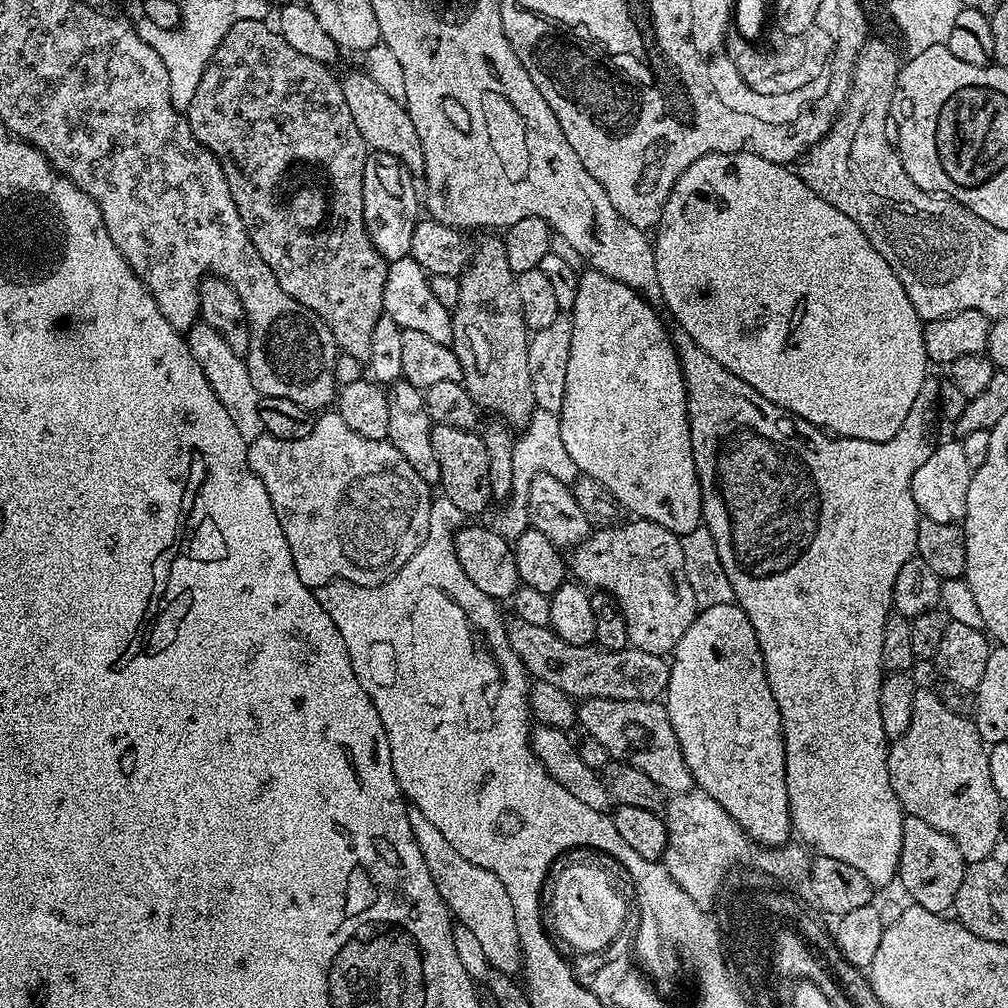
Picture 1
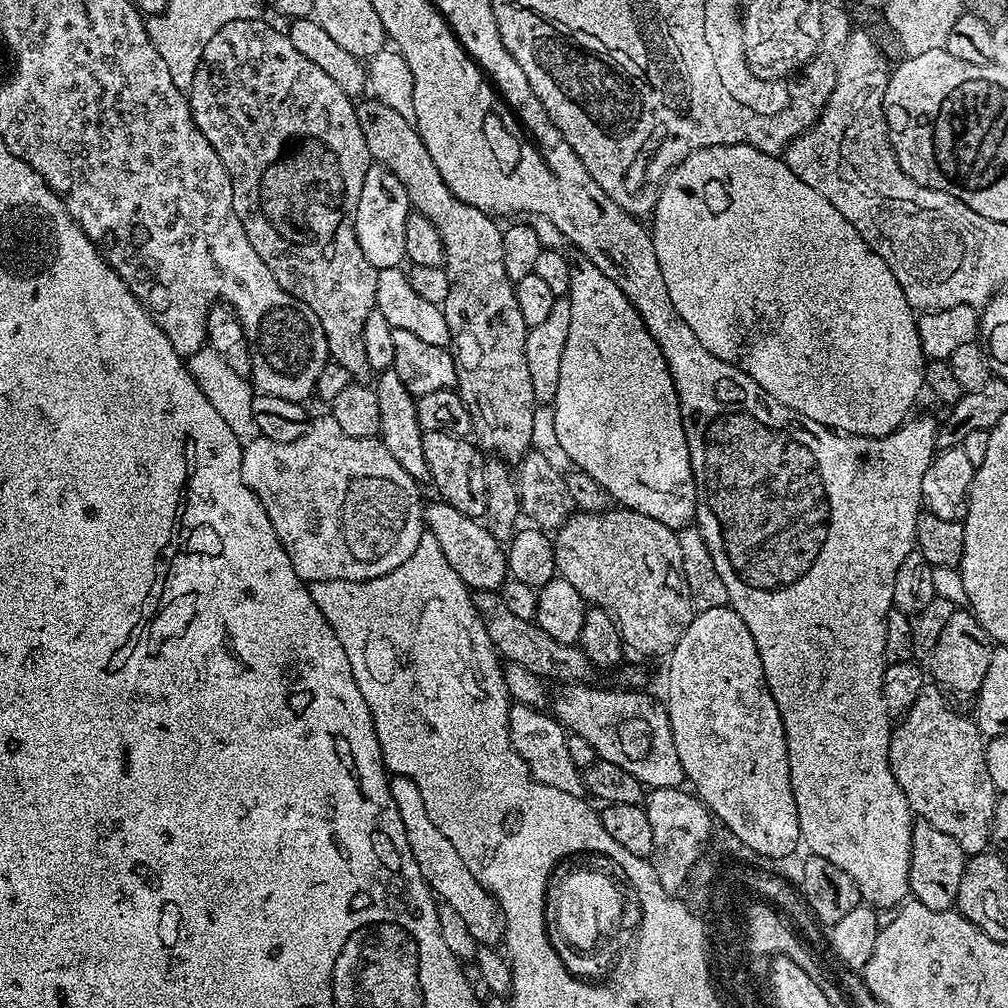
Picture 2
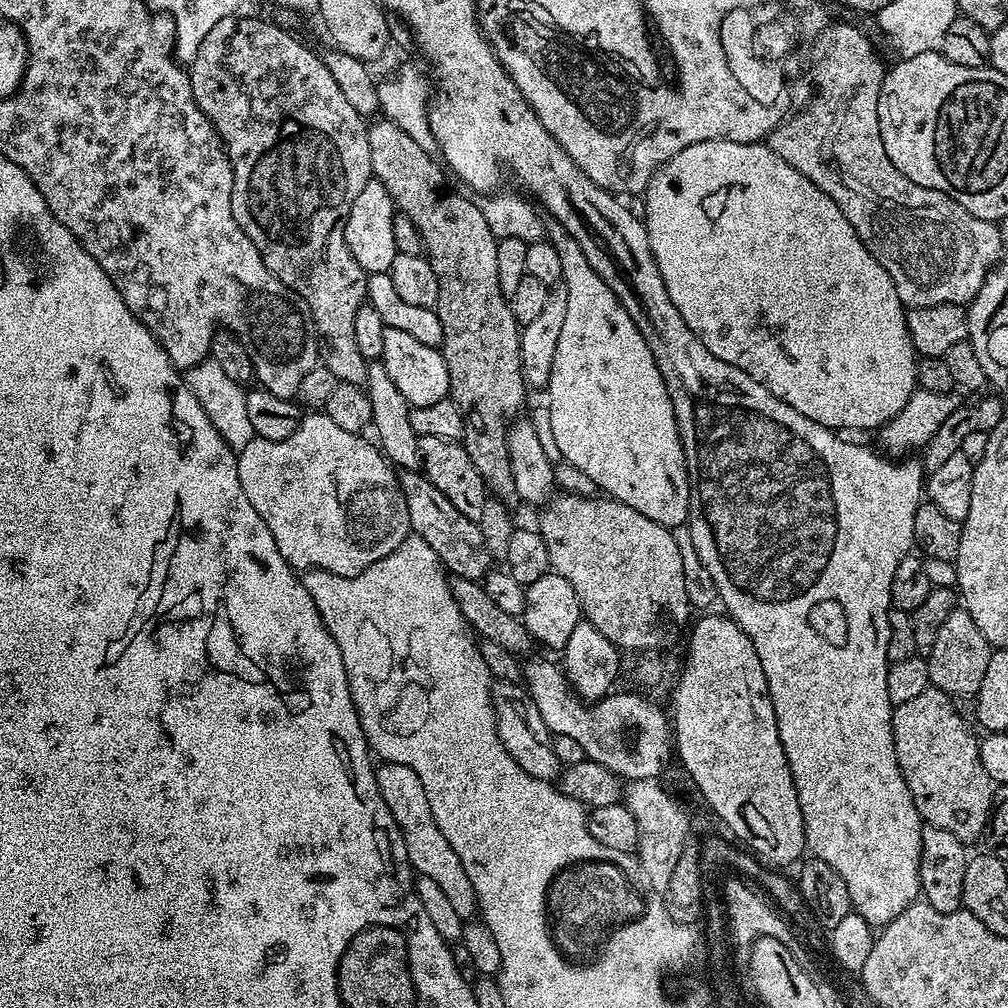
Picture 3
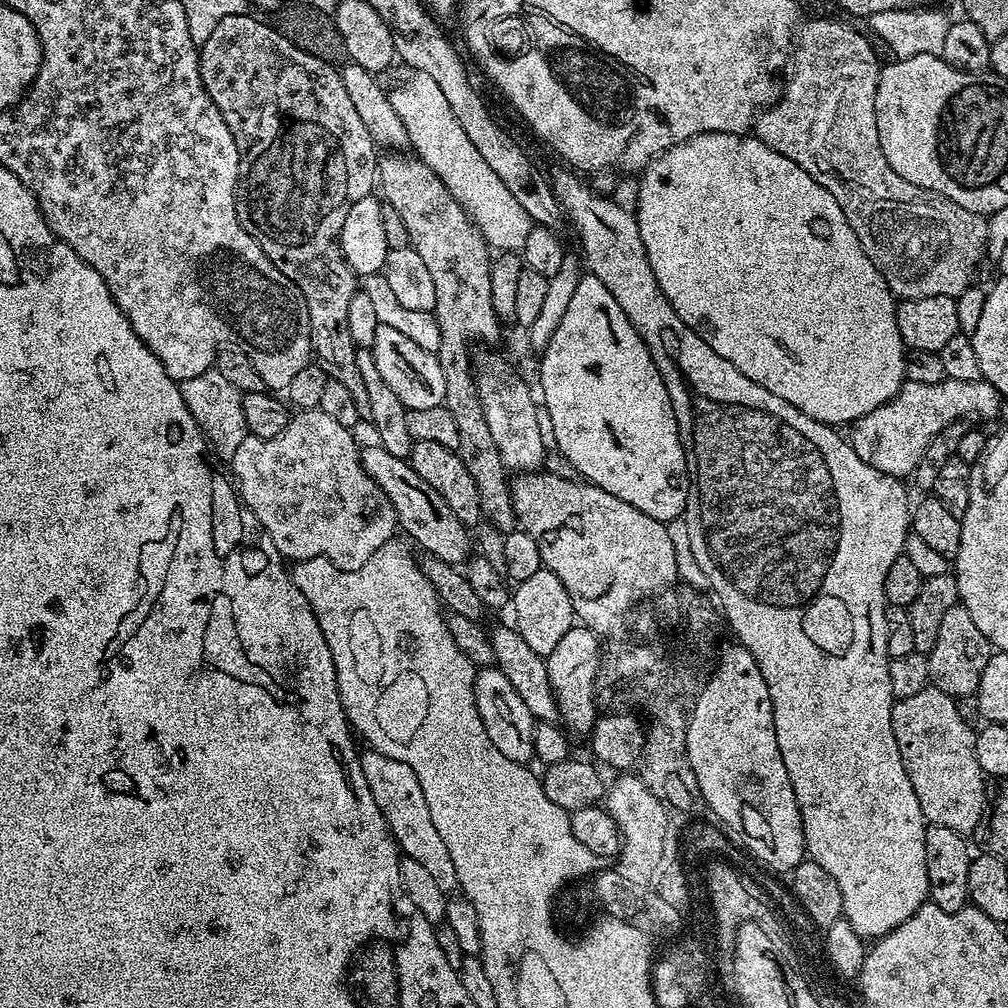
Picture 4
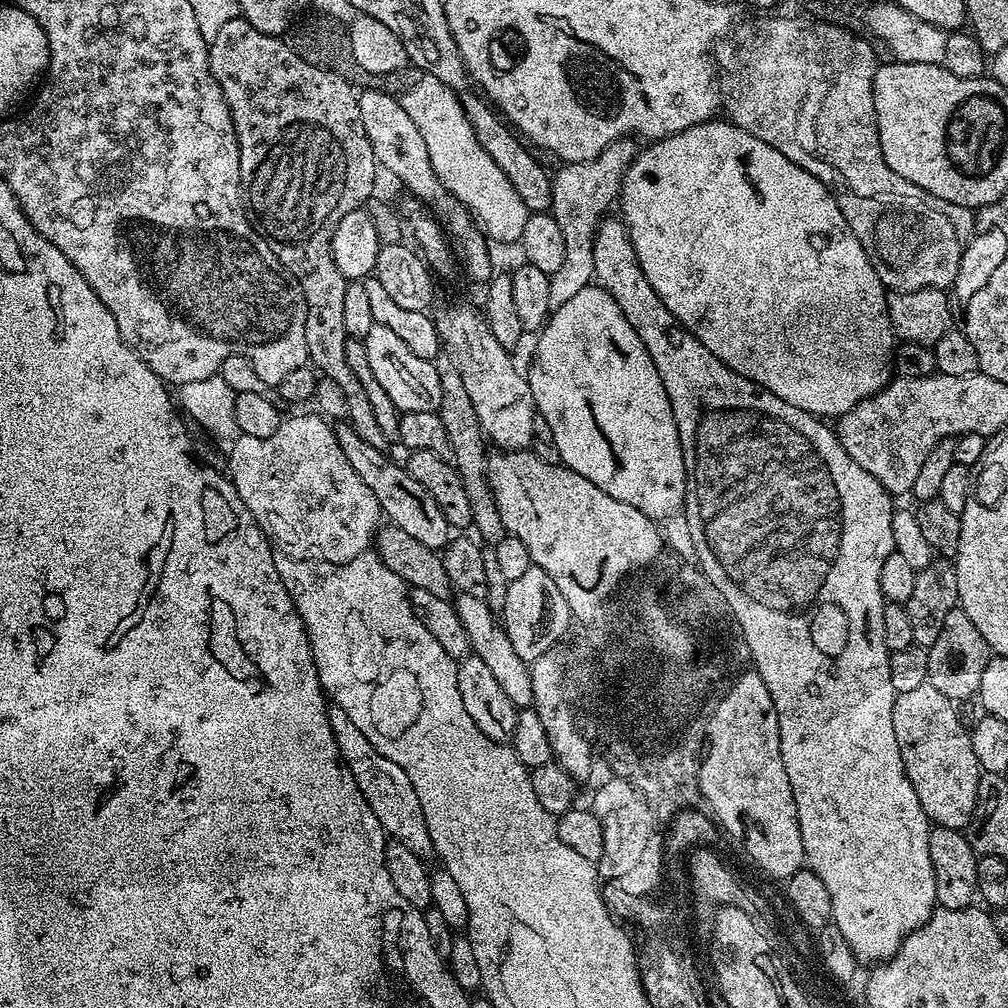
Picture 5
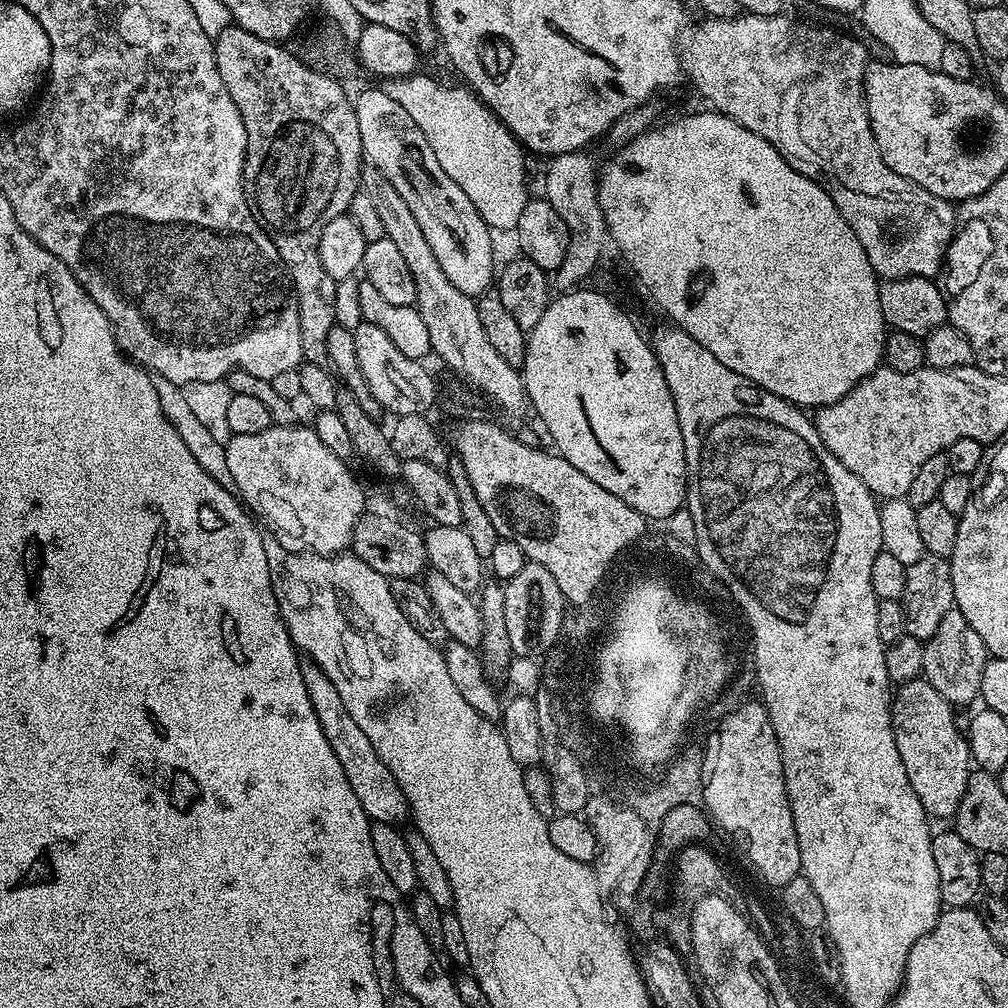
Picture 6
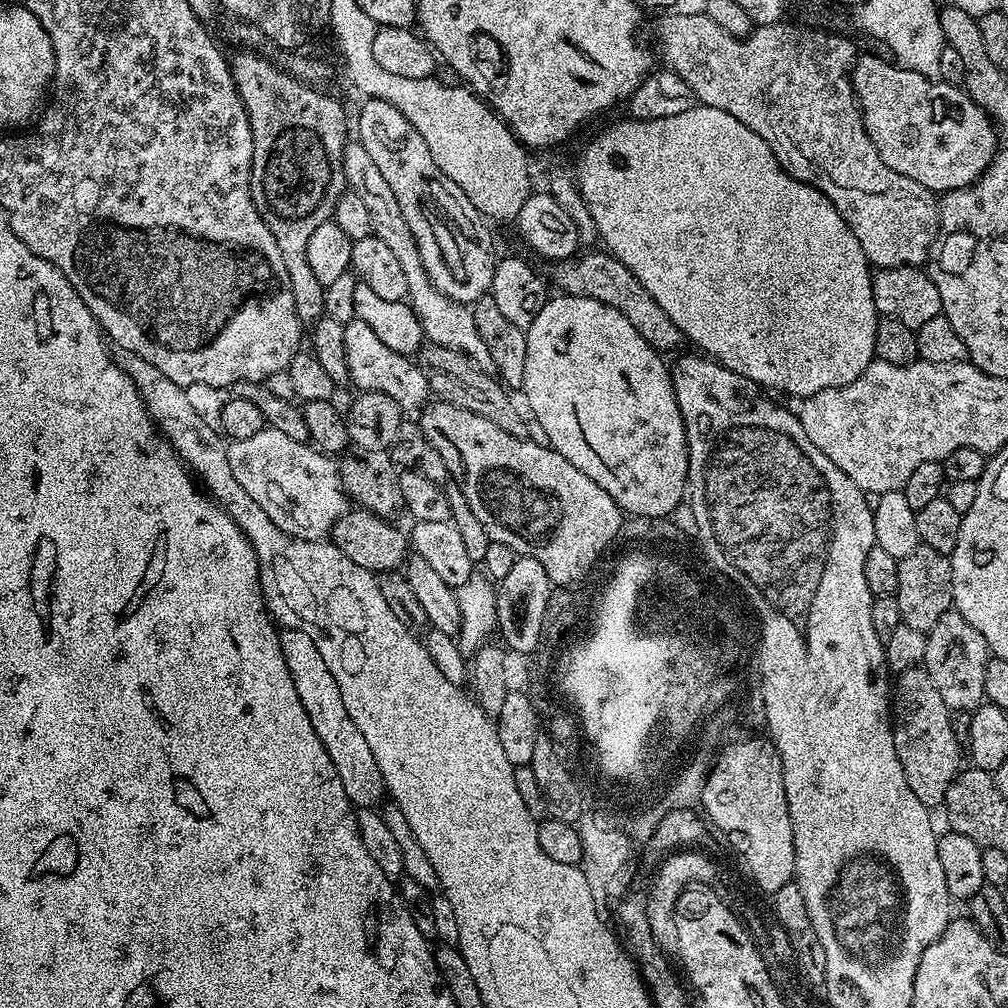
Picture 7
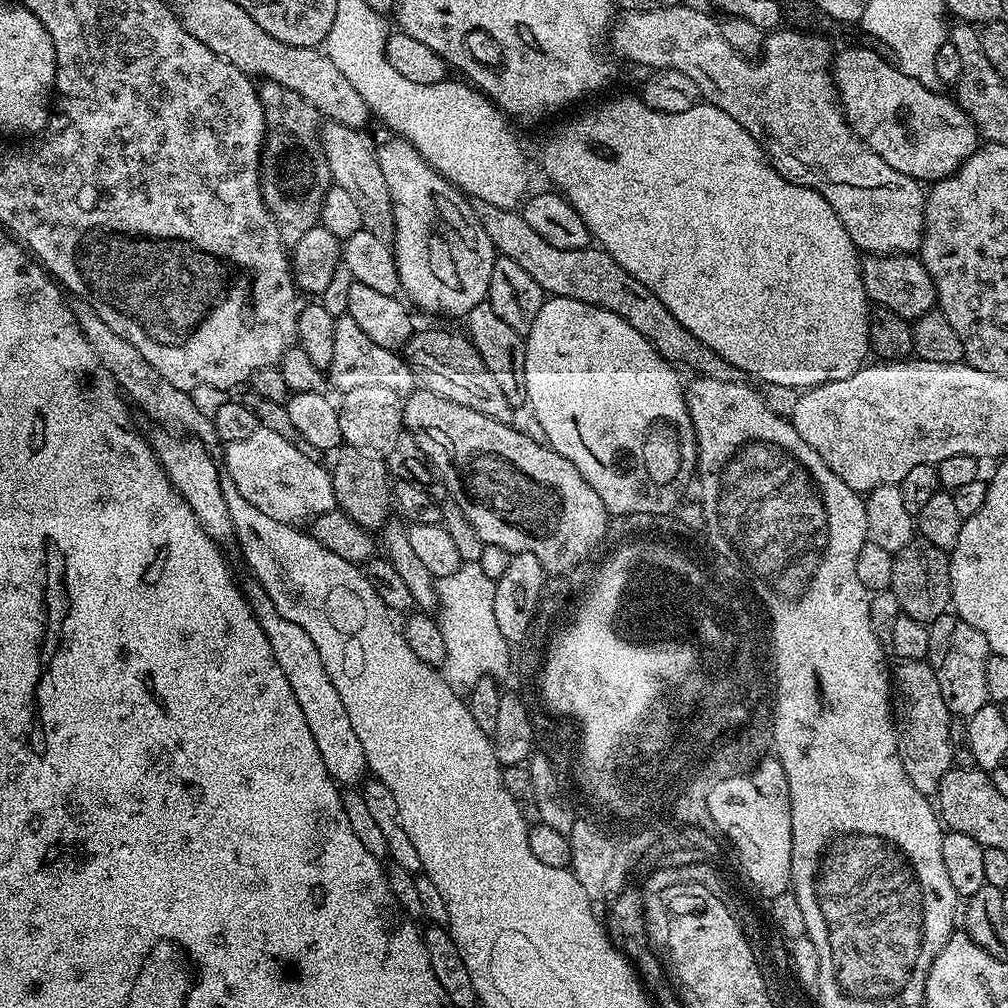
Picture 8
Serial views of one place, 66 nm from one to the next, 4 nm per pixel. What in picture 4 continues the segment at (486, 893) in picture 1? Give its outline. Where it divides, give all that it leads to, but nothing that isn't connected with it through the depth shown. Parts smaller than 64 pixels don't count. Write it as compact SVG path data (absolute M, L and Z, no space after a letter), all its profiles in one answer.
M371 750L360 752L360 765L366 786L370 786L370 794L374 794L374 802L378 810L382 810L382 818L386 818L388 831L395 838L396 847L404 856L420 863L432 875L434 882L442 886L444 893L455 893L460 883L454 870L454 858L450 858L450 850L446 850L442 837L434 827L434 821L430 818L430 806L426 806L426 798L414 770Z

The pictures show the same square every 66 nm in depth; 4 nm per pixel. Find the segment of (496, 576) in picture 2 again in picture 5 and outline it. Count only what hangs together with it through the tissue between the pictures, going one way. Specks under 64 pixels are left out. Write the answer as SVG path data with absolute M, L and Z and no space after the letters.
M337 423L335 429L338 446L342 446L342 452L346 454L350 466L354 466L358 478L362 478L362 482L366 482L366 486L370 486L374 498L378 498L381 513L397 528L406 530L406 534L418 538L418 542L422 542L422 546L430 546L437 550L443 549L450 539L450 525L446 522L446 514L442 514L438 502L434 502L434 498L430 498L430 494L426 494L426 490L422 490L422 485L414 482L414 478L410 478L403 463L395 464L387 456L388 452L385 449L375 449L366 442L366 438L362 438L356 433L356 429L352 427L351 423Z

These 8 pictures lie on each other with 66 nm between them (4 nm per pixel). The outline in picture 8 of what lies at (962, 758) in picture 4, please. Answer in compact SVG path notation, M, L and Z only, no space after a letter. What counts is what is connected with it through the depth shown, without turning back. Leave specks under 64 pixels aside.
M927 659L905 660L897 663L894 675L890 680L892 693L892 723L896 726L896 745L898 746L898 758L902 758L902 770L906 770L906 778L914 785L923 796L935 797L942 778L954 766L952 760L952 735L950 726L953 717L950 715L946 702L942 702L942 690L938 690L938 678L934 678L934 670Z

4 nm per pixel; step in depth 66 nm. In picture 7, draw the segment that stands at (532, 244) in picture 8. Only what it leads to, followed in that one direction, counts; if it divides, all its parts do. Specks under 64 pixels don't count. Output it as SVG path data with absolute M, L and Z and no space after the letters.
M596 250L571 256L569 260L555 261L556 284L560 287L557 289L565 296L594 298L594 302L614 306L614 310L623 314L630 326L634 326L634 330L638 330L638 334L642 334L642 338L646 338L646 342L650 342L650 346L657 352L675 353L675 348L680 343L685 343L686 338L678 330L678 326L670 322L670 314L666 314L666 310L662 310L662 306L658 306L658 302L650 298L650 290L646 290L646 286L642 286L642 282L638 282L638 278L634 278L634 274L630 274L630 270L626 270L626 266L622 266L616 256L607 250L592 251Z

